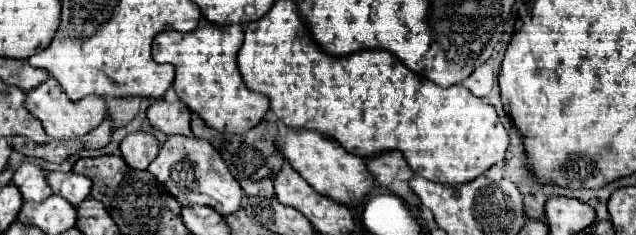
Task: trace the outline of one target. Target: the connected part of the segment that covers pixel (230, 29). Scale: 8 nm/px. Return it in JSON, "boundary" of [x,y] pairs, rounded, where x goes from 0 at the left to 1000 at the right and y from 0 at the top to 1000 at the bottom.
{"boundary":[[[327,98],[299,140],[255,132],[242,157],[239,243],[252,268],[270,268],[277,285],[274,379],[286,438],[305,481],[311,481],[324,532],[349,566],[387,566],[406,532],[415,481],[425,464],[418,404],[390,379],[371,285],[371,226],[384,174],[384,132],[377,106],[343,115]]]}

